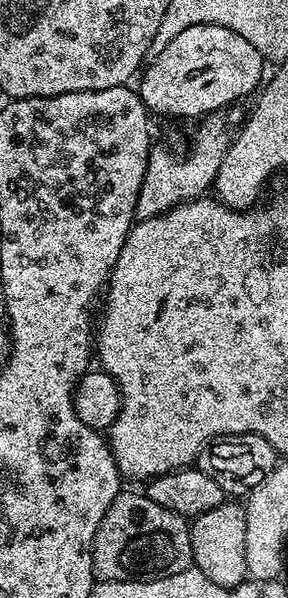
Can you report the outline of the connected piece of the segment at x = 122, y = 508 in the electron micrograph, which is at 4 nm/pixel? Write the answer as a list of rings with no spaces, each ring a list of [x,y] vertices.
[[[128,490],[121,491],[114,498],[114,502],[110,502],[106,514],[102,514],[102,522],[98,522],[98,530],[92,543],[92,571],[97,581],[157,580],[191,567],[192,529],[185,517],[166,510],[166,506],[158,506],[158,502],[150,502],[146,494],[140,493],[139,496],[138,493]]]

